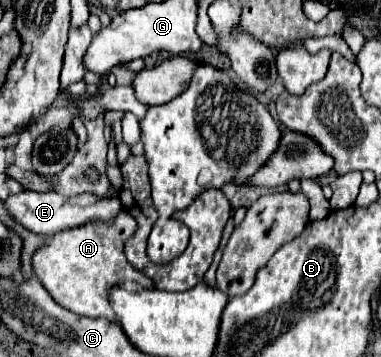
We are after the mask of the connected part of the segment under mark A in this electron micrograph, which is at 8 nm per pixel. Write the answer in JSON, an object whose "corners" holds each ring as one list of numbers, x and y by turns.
{"corners":[[119,212,115,222,87,222,83,226,61,230,33,254,33,270,59,306,79,316,105,316,115,320,107,300,107,290,111,286,123,280,133,280,145,288,153,288,151,278,139,274,123,254,123,242,135,232,135,228,133,216,129,212]]}

